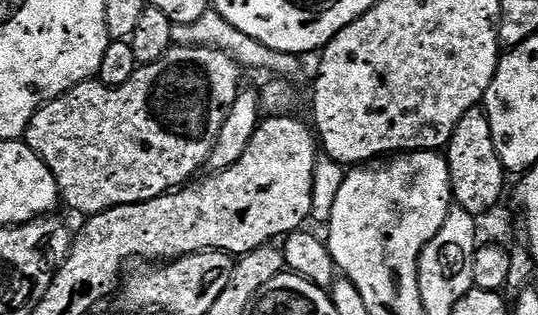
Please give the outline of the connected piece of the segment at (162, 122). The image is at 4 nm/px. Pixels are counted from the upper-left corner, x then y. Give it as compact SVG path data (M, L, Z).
M171 46L170 50L164 53L164 57L160 57L160 61L139 66L134 76L128 81L124 81L124 85L106 87L100 81L87 81L77 83L72 90L64 92L58 99L49 100L35 111L32 121L26 126L24 141L48 165L48 169L54 175L54 180L58 186L61 202L67 203L72 210L79 211L82 217L99 215L102 211L120 205L143 203L181 188L187 181L195 178L193 175L201 166L204 167L207 164L210 153L220 135L220 129L224 129L224 121L228 121L228 113L232 113L234 108L234 102L240 90L238 74L240 74L238 62L231 55L226 55L214 47Z

